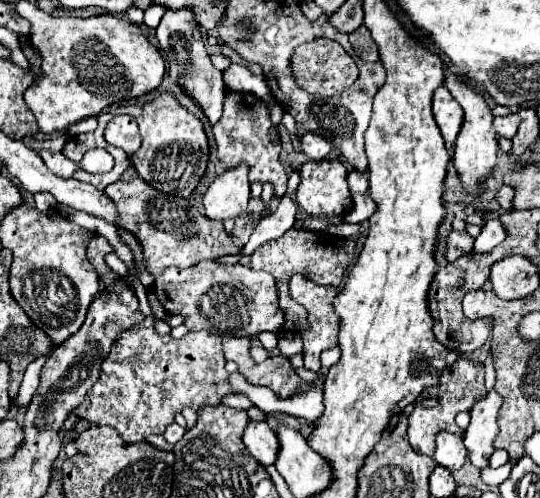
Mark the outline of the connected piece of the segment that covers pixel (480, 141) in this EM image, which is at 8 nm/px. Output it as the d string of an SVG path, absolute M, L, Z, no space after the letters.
M446 70L446 80L444 86L450 90L450 94L456 98L456 102L462 106L464 110L464 122L462 122L462 130L456 138L456 148L454 148L454 164L458 168L460 180L466 188L468 194L476 194L480 186L484 186L484 180L488 176L492 176L494 164L496 164L496 156L498 156L498 142L496 142L496 130L492 126L492 110L486 102L486 98L474 90L472 86L468 86L462 76Z

